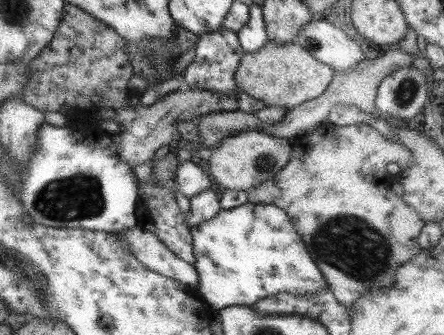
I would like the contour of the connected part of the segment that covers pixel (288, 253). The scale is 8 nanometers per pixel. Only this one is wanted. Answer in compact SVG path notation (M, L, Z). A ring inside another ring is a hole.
M245 203L229 210L219 209L211 218L189 228L192 236L194 269L198 279L195 292L215 312L233 305L252 305L267 295L299 293L312 295L326 286L319 269L305 248L289 217L276 206L265 203Z

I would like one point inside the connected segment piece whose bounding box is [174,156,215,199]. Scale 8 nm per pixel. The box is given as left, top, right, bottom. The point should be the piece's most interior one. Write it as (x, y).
(191, 177)

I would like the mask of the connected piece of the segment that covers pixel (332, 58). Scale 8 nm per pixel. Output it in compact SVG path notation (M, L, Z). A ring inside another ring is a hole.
M314 17L297 33L294 42L335 72L353 69L364 58L361 48L331 17Z

